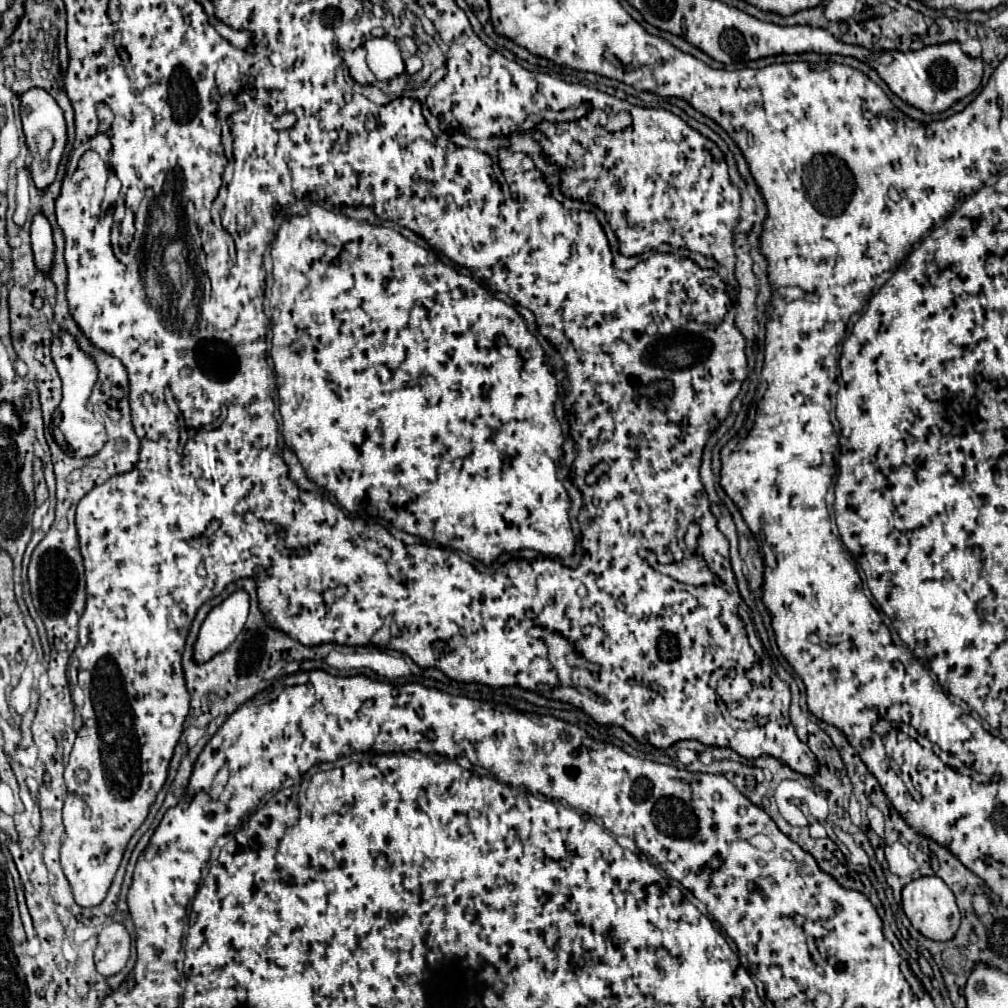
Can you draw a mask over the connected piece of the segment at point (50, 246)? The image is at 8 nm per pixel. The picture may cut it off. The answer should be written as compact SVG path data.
M37 213L31 221L31 247L37 269L47 275L53 267L55 257L55 243L53 243L53 231L43 213Z

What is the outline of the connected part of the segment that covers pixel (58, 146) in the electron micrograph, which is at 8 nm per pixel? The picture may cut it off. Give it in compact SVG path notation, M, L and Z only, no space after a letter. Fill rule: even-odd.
M33 87L21 95L19 113L21 113L21 121L23 121L25 143L27 143L27 149L31 153L31 159L33 159L29 173L31 173L35 187L39 191L43 191L53 183L53 179L57 175L57 165L59 165L63 149L67 145L67 125L65 125L63 109L57 105L57 101L45 89Z

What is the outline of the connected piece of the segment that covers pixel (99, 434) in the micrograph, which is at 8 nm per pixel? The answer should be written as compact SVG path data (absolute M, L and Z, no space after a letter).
M59 331L59 335L51 341L51 355L53 355L53 361L57 365L57 371L61 375L61 381L63 381L63 401L59 405L59 411L61 411L61 425L59 429L63 431L65 435L65 441L71 449L73 455L77 457L85 457L85 455L95 455L97 451L101 451L101 447L105 445L105 427L103 423L95 419L95 413L91 411L91 407L87 407L89 403L89 395L91 395L91 389L97 381L97 375L99 375L99 369L97 369L97 363L95 359L85 353L77 339L67 333L67 331Z

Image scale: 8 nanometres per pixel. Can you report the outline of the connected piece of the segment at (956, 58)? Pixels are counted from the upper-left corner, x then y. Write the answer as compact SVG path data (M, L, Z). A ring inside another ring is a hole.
M941 43L929 45L921 51L889 51L893 61L883 65L871 61L871 67L879 73L879 77L889 85L889 89L903 99L905 103L921 109L923 113L941 113L949 109L955 101L973 93L983 77L981 59L969 57L959 49L959 43Z

